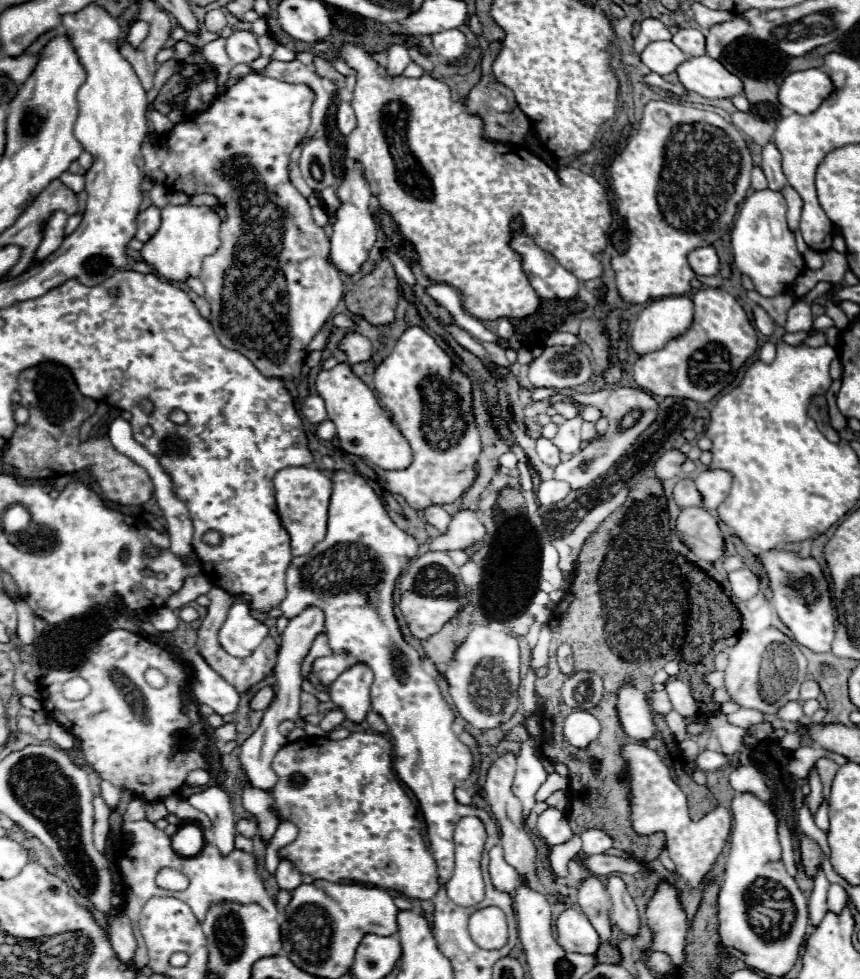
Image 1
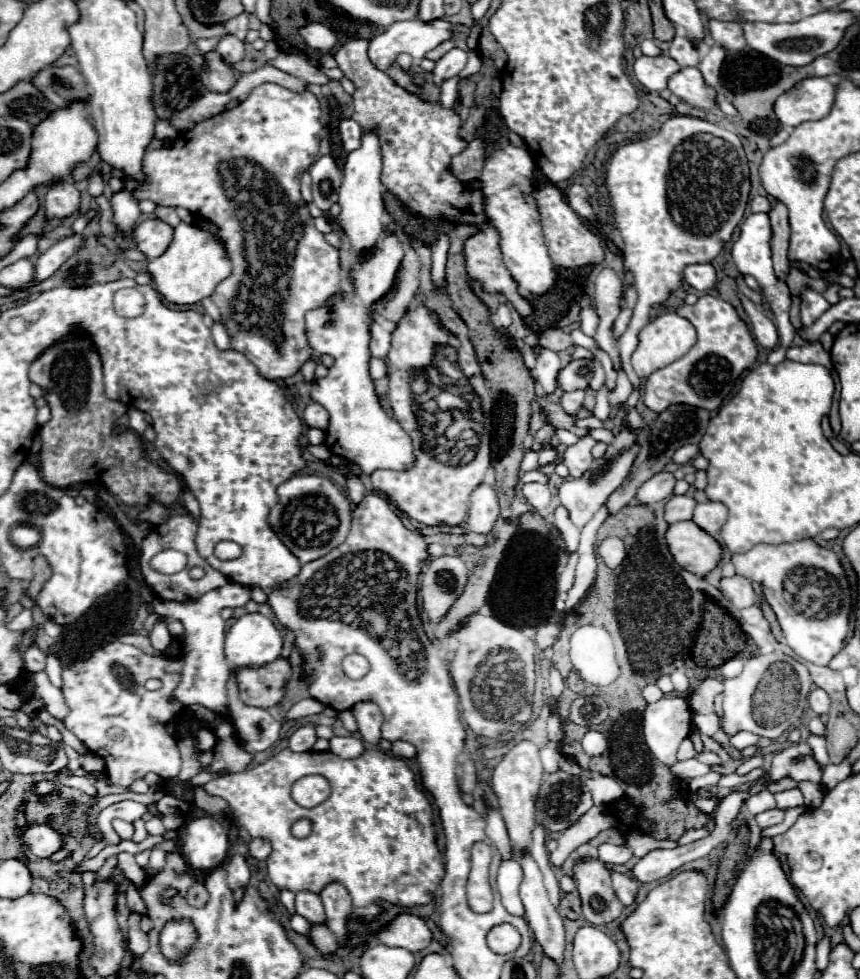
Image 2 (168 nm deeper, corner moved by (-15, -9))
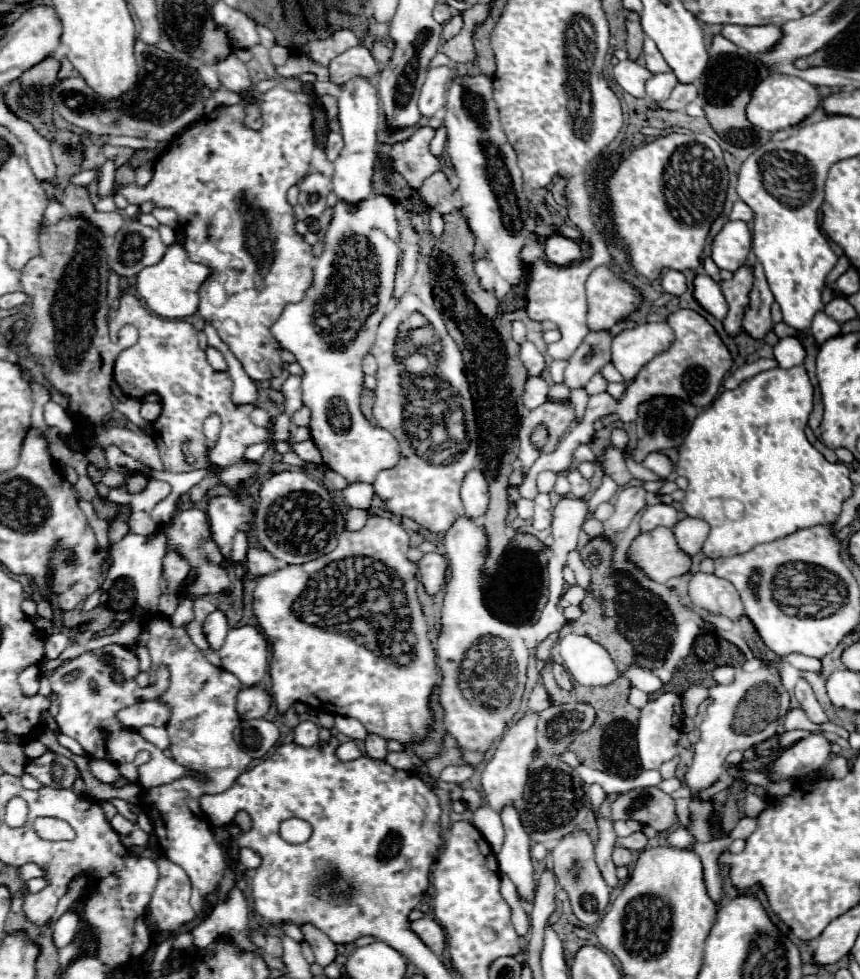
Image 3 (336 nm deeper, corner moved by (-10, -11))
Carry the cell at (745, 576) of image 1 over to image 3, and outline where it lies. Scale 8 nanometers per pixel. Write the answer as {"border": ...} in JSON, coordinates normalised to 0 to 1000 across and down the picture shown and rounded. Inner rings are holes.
{"border":[[[809,585],[802,593],[800,608],[807,620],[823,622],[826,626],[833,628],[858,632],[865,626],[865,618],[856,600],[849,593],[837,591],[833,587]]]}

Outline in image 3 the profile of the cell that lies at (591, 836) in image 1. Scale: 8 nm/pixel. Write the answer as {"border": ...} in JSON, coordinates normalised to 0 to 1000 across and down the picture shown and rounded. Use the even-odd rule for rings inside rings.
{"border":[[[714,865],[712,877],[716,884],[733,884],[735,882],[735,871],[728,865]]]}

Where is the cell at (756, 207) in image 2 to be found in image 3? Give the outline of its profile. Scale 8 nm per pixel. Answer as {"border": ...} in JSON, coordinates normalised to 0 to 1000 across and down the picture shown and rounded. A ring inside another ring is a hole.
{"border":[[[856,205],[853,207],[853,213],[849,218],[849,224],[860,224],[860,226],[872,228],[877,224],[877,218],[874,218],[874,213],[865,205]]]}

